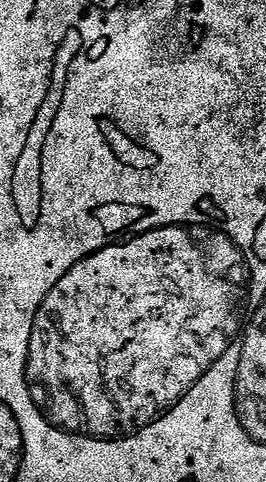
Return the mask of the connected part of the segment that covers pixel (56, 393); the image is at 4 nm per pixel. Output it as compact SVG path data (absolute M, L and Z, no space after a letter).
M205 225L159 227L156 231L148 230L142 235L132 235L123 241L113 242L86 256L81 263L75 263L62 277L62 281L58 281L58 285L50 289L34 317L34 329L28 350L28 388L37 409L42 411L55 427L61 427L71 435L88 435L92 439L118 439L136 434L141 427L174 406L212 368L214 361L226 354L242 326L248 271L241 248L236 248L228 239L231 238L225 232Z

